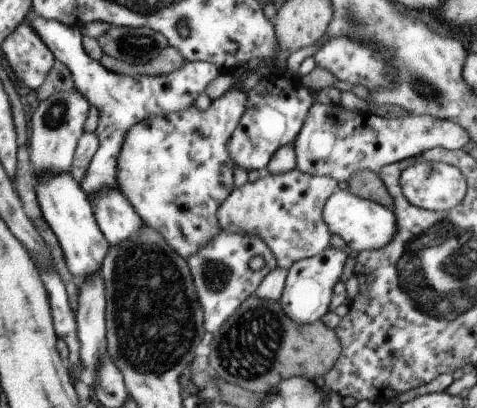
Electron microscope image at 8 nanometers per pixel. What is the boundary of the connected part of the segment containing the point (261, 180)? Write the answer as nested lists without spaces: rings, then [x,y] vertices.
[[[297,167],[283,174],[269,174],[264,170],[254,182],[246,181],[243,186],[234,187],[218,208],[218,224],[222,230],[233,230],[237,234],[257,236],[259,240],[263,240],[263,244],[267,245],[275,260],[278,260],[279,268],[286,271],[298,260],[319,254],[329,246],[331,234],[327,232],[326,222],[322,219],[322,206],[333,195],[333,190],[337,190],[336,186],[337,181],[330,176],[311,176],[297,170]]]

